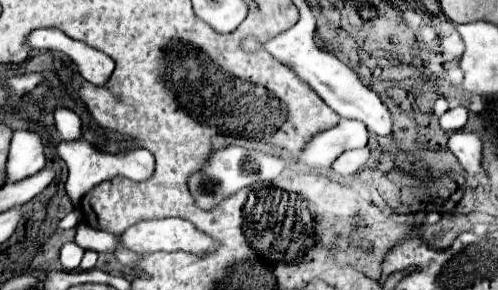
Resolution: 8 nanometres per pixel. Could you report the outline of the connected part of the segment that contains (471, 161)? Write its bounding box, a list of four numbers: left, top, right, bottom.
[449,131,481,175]

